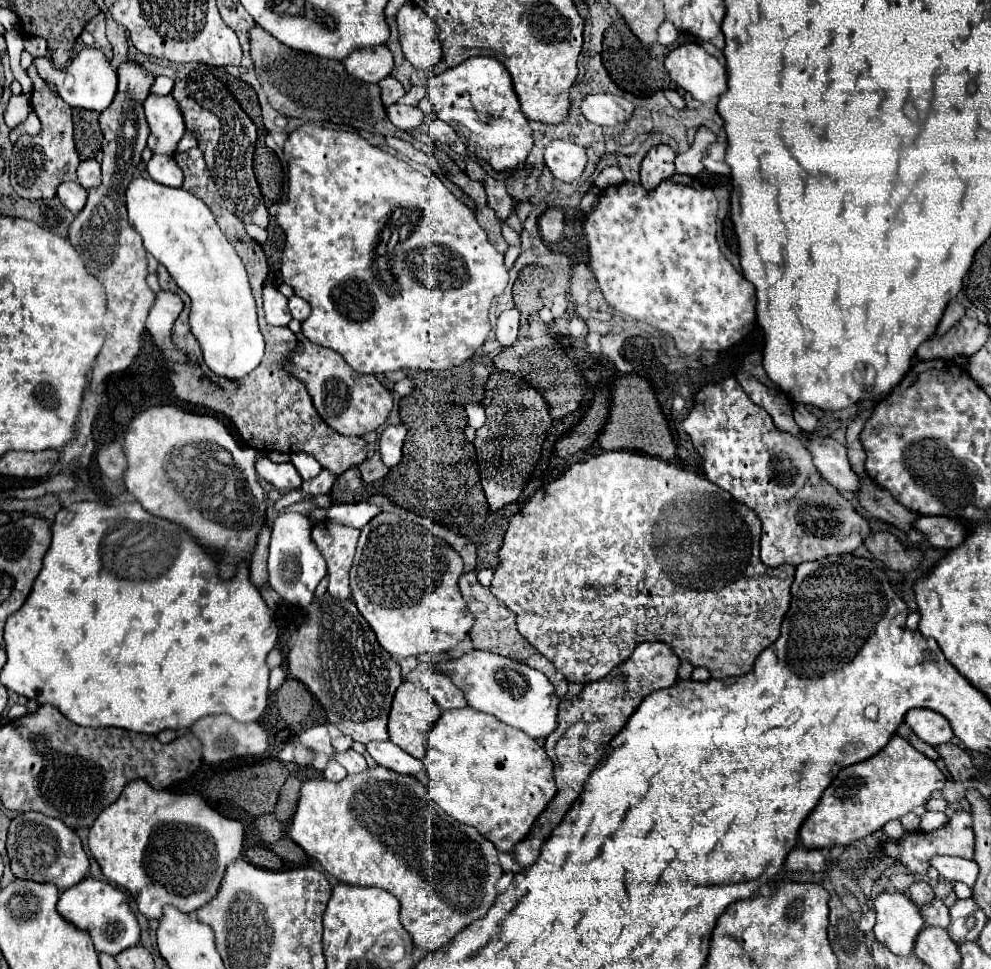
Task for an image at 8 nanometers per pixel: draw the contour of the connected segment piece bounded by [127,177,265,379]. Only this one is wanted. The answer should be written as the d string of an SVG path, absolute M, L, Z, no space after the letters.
M139 177L139 179L133 179L127 189L127 211L129 211L129 223L143 237L145 249L161 265L167 267L175 283L189 295L191 299L189 329L199 343L199 349L203 353L203 361L207 363L207 367L219 377L227 377L227 379L241 379L249 375L263 359L265 341L257 325L255 299L251 295L245 265L241 257L235 253L233 245L223 235L223 231L219 229L209 207L185 189L165 187L155 183L153 179Z

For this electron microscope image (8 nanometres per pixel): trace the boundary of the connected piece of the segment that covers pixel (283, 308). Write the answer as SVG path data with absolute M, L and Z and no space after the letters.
M263 287L263 309L269 325L287 325L291 321L287 297L275 287Z

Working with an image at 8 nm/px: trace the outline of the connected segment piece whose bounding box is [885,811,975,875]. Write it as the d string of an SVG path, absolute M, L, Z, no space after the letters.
M955 811L955 815L947 821L943 829L937 829L933 833L905 833L905 837L899 843L889 843L885 847L885 855L897 859L899 863L907 865L911 873L923 875L929 869L929 859L935 855L955 855L963 859L973 859L975 853L975 835L971 825L971 813L967 811Z

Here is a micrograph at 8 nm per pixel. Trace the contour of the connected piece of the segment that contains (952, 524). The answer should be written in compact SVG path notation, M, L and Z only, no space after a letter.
M921 515L921 517L917 517L913 527L917 531L921 531L933 547L939 547L939 549L953 549L953 547L961 545L967 535L965 525L961 525L961 521L947 519L947 517Z

